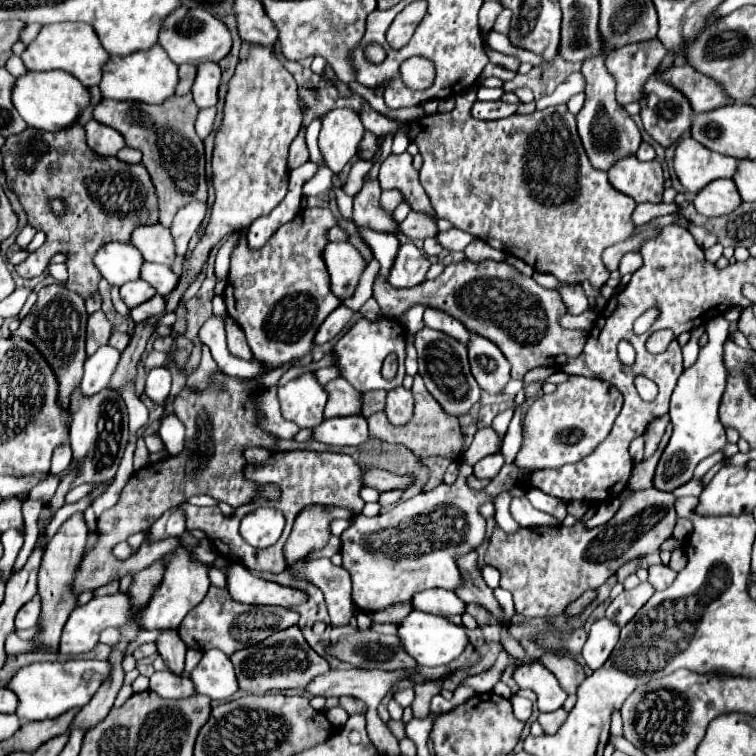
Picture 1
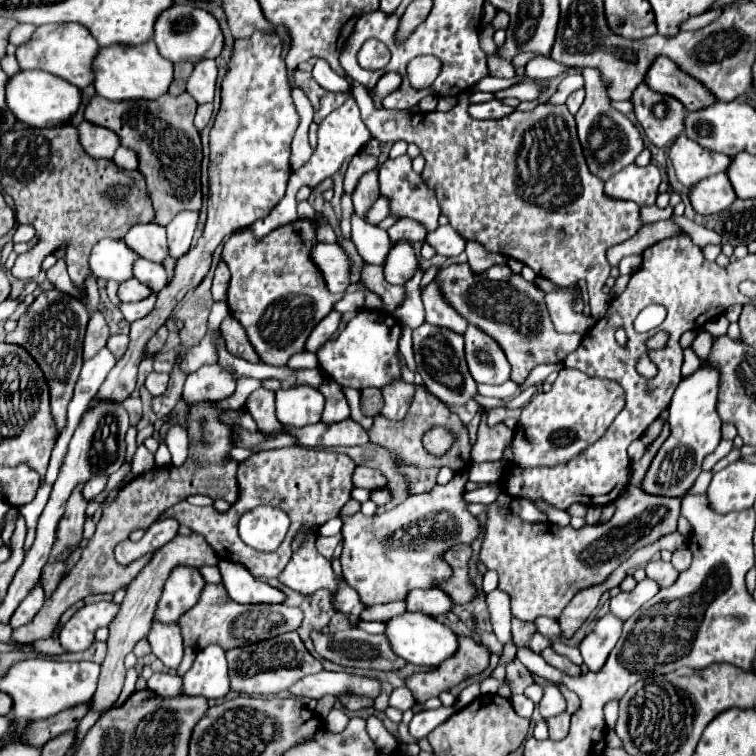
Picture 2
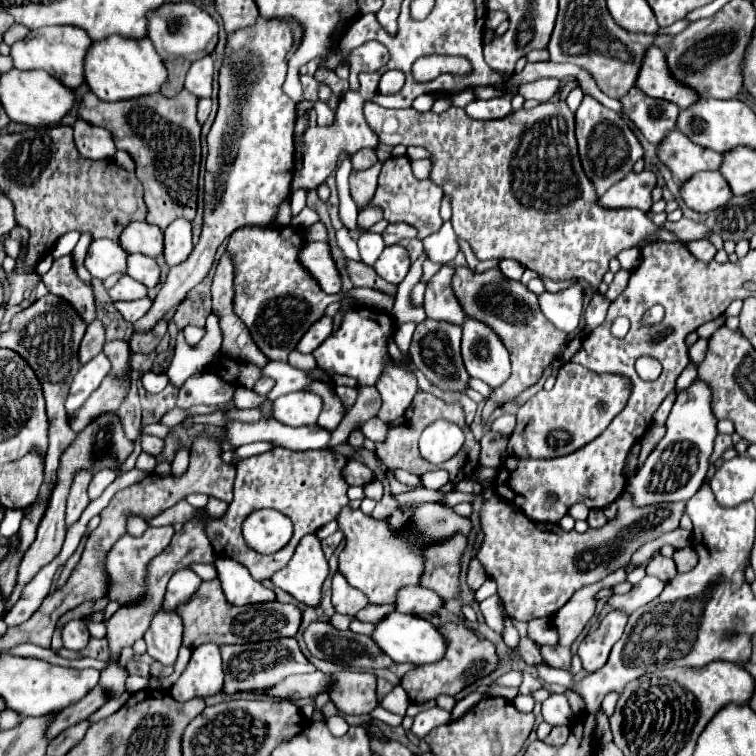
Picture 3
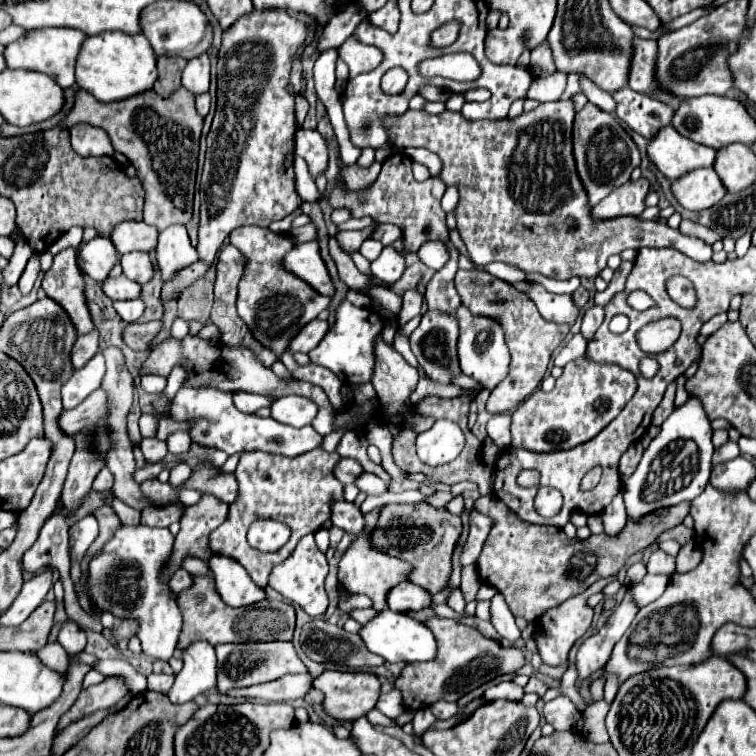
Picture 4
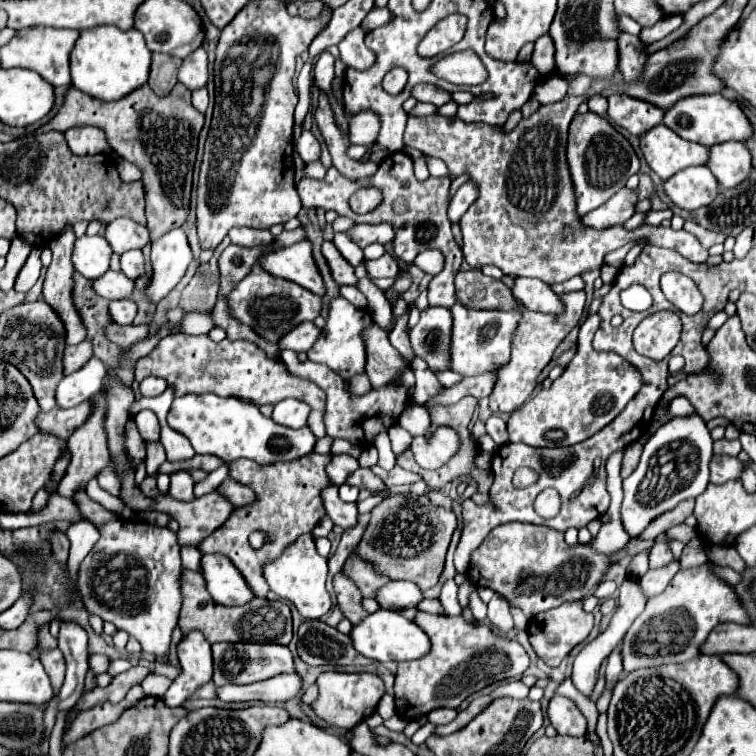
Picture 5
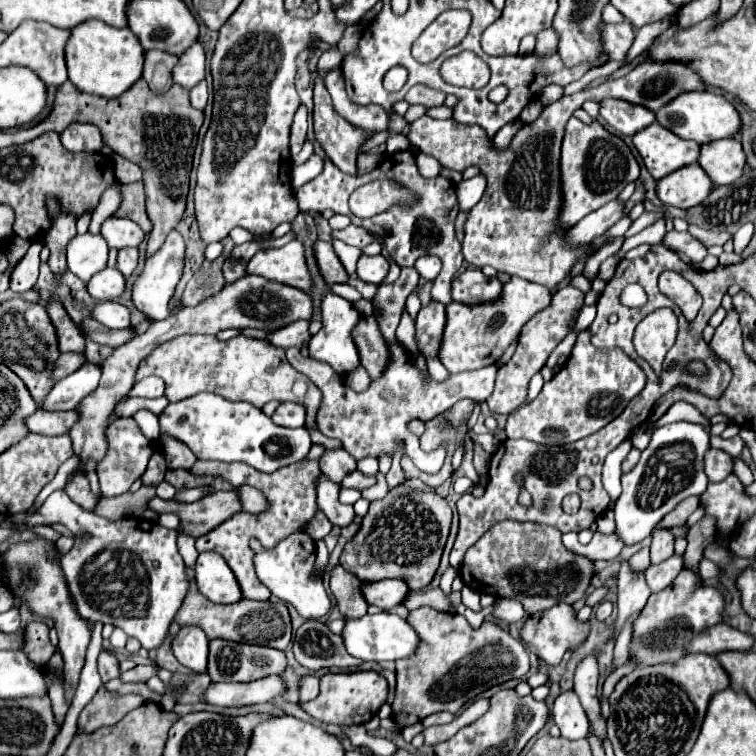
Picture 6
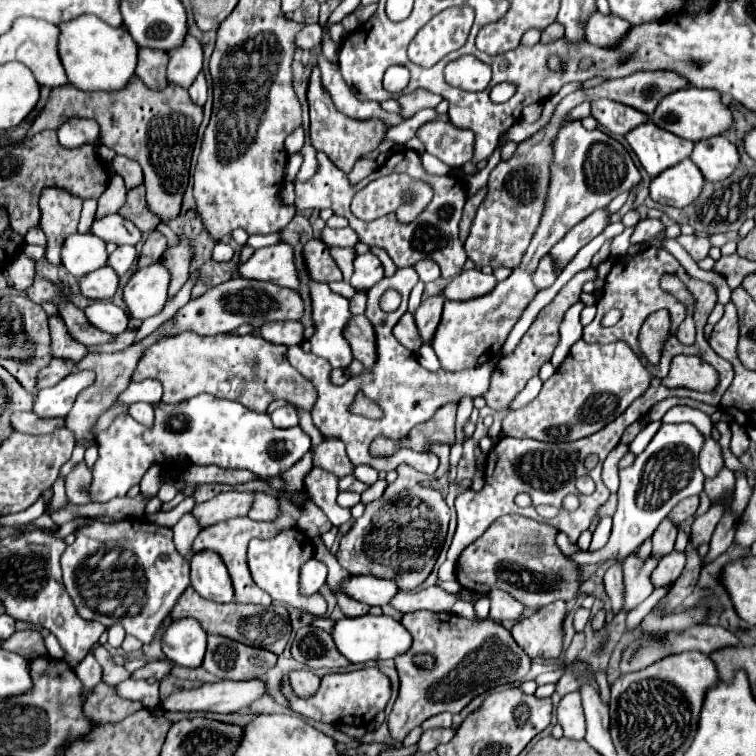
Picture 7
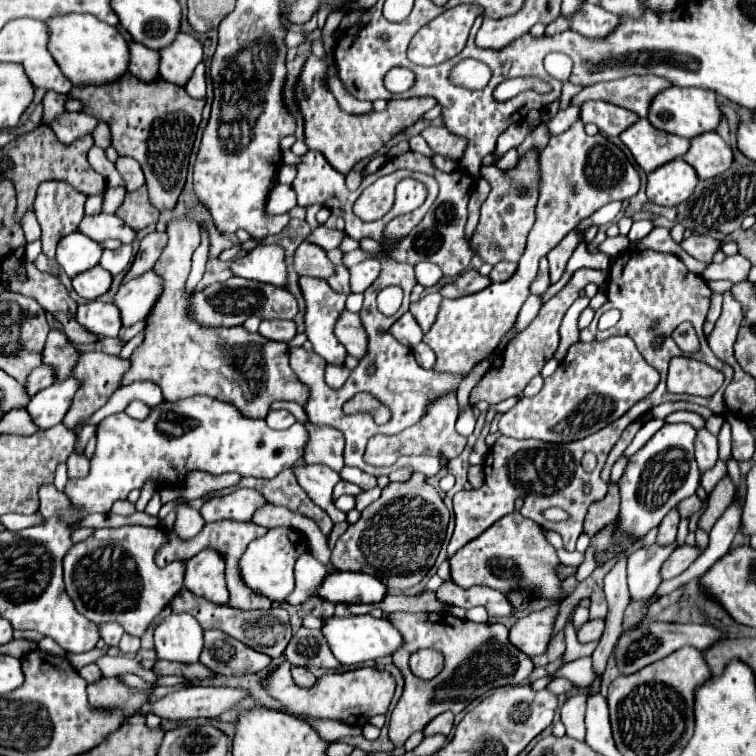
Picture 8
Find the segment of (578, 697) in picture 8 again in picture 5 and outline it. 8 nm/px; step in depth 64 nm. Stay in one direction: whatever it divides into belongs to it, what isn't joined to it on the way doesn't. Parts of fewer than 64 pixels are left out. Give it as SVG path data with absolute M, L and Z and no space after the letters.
M562 696L562 702L550 702L548 706L550 724L558 734L566 736L586 736L586 718L574 704L574 700Z

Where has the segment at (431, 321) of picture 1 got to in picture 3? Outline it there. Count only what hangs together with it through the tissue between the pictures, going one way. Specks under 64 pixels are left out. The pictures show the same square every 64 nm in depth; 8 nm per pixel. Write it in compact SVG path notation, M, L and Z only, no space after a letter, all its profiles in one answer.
M442 266L438 274L430 278L430 282L426 284L424 310L428 318L462 324L464 312L460 308L460 302L456 300L456 294L452 292L452 274L452 266Z

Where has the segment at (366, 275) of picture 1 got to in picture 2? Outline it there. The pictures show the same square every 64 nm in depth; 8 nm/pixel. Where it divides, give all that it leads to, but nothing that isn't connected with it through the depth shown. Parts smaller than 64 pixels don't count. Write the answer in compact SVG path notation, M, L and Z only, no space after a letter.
M362 282L357 283L358 291L352 295L345 295L339 302L337 302L333 310L338 312L358 312L364 308L365 293L367 288Z

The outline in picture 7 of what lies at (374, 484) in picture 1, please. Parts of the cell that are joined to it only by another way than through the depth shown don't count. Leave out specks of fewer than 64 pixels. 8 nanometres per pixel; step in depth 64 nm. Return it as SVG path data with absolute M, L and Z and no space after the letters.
M324 436L324 442L318 444L318 446L312 446L310 448L312 452L312 464L318 466L318 468L324 468L332 474L336 474L338 478L344 478L352 472L352 464L346 456L346 450L344 450L344 442L342 440L336 440L332 436Z

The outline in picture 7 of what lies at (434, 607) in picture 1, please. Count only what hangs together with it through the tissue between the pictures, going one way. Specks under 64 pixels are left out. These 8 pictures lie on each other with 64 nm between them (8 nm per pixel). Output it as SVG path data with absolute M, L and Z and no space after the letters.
M348 576L340 582L340 592L368 606L384 606L396 596L398 586L392 580L376 576Z

